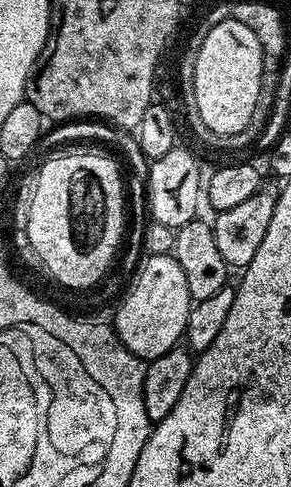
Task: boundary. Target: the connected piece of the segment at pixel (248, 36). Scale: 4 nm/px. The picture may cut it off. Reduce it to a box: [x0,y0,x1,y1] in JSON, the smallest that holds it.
[195,16,262,137]

